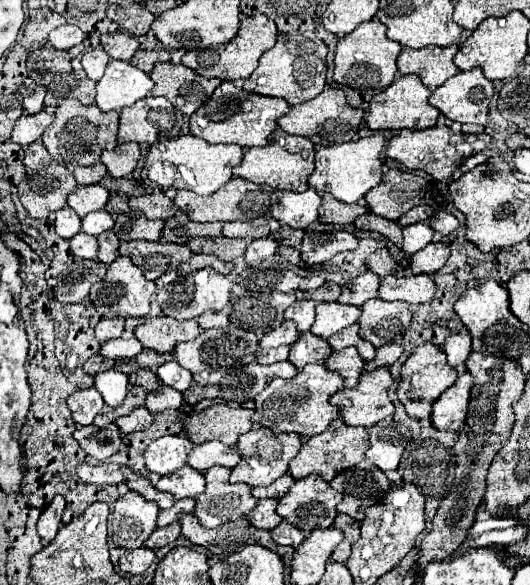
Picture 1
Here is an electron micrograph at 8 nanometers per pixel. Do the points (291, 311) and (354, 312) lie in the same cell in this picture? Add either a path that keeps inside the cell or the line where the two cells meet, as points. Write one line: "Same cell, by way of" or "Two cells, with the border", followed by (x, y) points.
Two cells, with the border (311, 331), (312, 324), (314, 324), (316, 319), (315, 307), (317, 303)

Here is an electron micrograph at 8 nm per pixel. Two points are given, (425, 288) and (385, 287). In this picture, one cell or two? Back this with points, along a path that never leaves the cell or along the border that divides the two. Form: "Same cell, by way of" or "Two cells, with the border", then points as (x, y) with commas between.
Same cell, by way of (394, 293)

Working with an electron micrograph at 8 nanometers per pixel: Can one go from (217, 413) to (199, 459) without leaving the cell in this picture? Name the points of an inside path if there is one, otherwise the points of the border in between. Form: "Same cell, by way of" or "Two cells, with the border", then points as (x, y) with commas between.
Two cells, with the border (195, 445), (202, 444), (202, 442), (219, 440), (222, 444), (226, 444), (226, 446), (237, 447)

